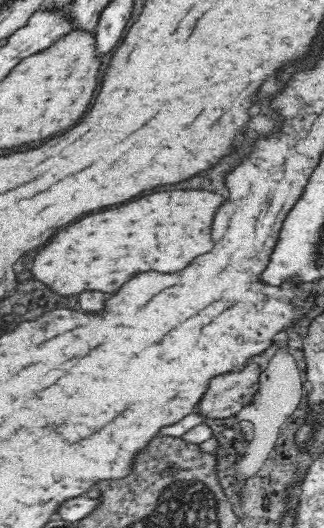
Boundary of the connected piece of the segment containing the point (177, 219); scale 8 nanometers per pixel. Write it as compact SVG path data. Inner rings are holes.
M171 190L171 192L155 192L145 198L133 200L123 204L115 210L105 210L93 216L87 216L59 234L35 256L31 274L35 280L45 284L51 292L59 296L77 296L83 292L109 292L115 294L123 284L135 278L141 272L161 272L173 274L187 266L187 262L199 254L205 254L213 248L211 242L211 224L217 210L223 204L223 196L211 192L197 192L197 190Z

